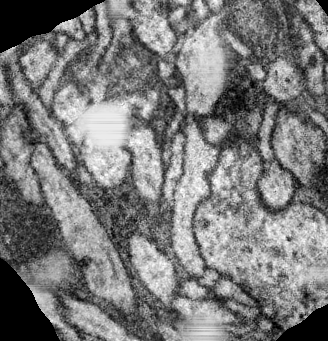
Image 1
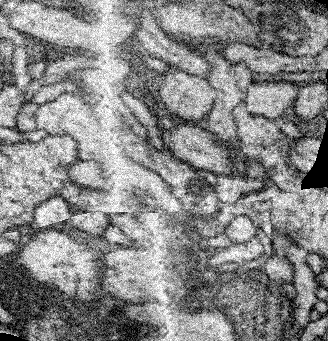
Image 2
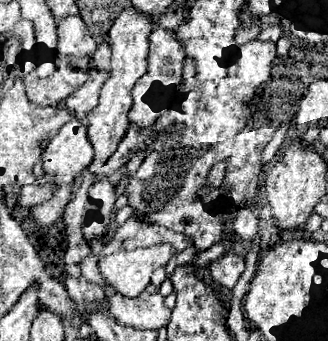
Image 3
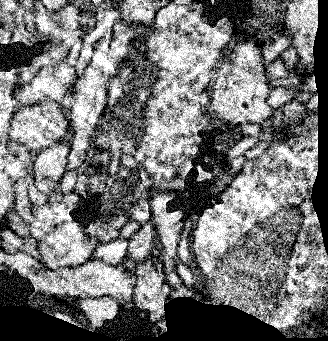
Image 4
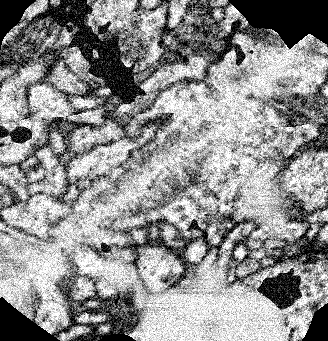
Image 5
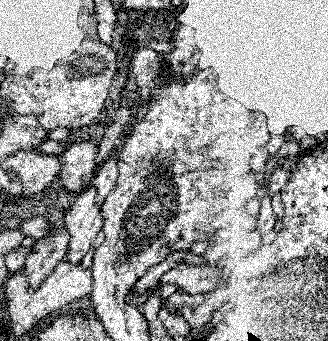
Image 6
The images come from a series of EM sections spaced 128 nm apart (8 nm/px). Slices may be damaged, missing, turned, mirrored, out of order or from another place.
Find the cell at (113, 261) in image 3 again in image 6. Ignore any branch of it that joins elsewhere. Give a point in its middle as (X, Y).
(27, 306)

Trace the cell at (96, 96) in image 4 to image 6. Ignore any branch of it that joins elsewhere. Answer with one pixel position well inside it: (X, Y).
(84, 221)

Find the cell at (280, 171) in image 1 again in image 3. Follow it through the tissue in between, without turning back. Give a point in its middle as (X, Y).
(227, 272)

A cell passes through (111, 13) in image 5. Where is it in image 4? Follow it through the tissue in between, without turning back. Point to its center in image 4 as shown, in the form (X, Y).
(55, 32)

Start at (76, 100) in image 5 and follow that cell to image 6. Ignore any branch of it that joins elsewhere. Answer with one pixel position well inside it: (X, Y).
(48, 148)

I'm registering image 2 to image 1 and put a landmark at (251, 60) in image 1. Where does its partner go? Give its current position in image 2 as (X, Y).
(204, 273)

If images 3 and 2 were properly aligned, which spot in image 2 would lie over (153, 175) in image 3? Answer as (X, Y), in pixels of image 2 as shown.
(146, 123)

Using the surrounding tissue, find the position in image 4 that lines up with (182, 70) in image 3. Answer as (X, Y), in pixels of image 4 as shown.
(165, 0)

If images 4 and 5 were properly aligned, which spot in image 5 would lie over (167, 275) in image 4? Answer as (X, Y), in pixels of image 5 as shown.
(130, 315)

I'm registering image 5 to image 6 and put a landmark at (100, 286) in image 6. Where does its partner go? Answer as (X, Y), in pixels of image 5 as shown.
(50, 239)

